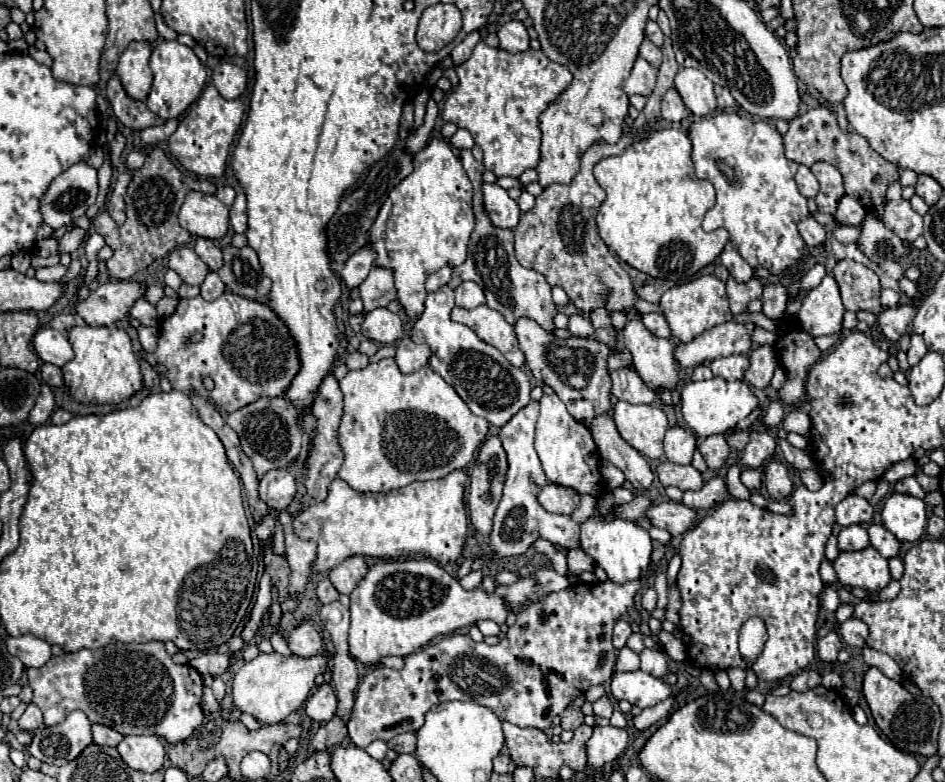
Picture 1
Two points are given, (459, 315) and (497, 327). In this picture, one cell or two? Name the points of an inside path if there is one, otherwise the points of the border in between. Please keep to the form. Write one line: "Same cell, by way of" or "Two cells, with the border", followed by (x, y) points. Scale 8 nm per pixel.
Same cell, by way of (494, 326)

